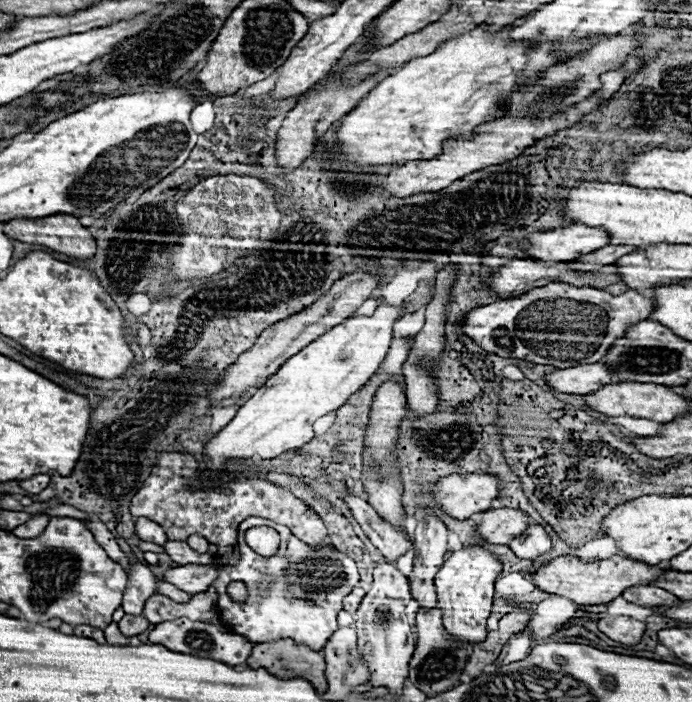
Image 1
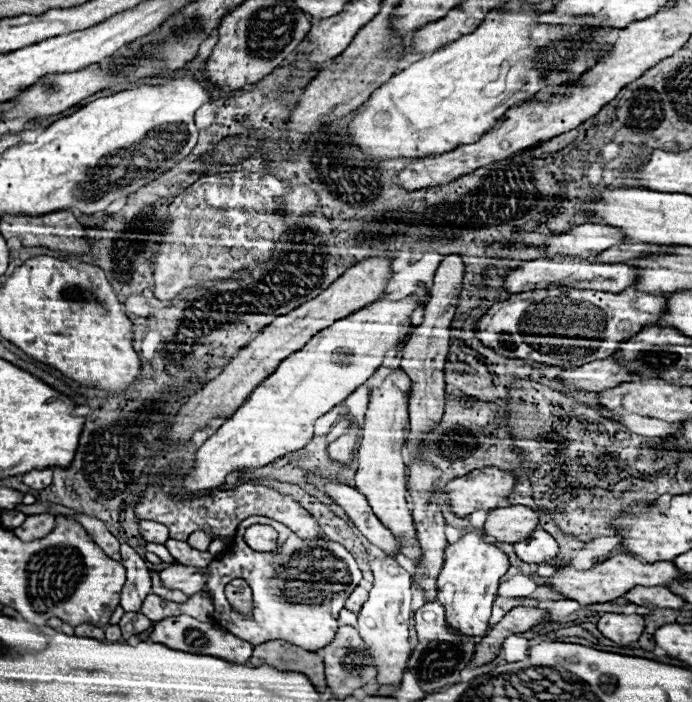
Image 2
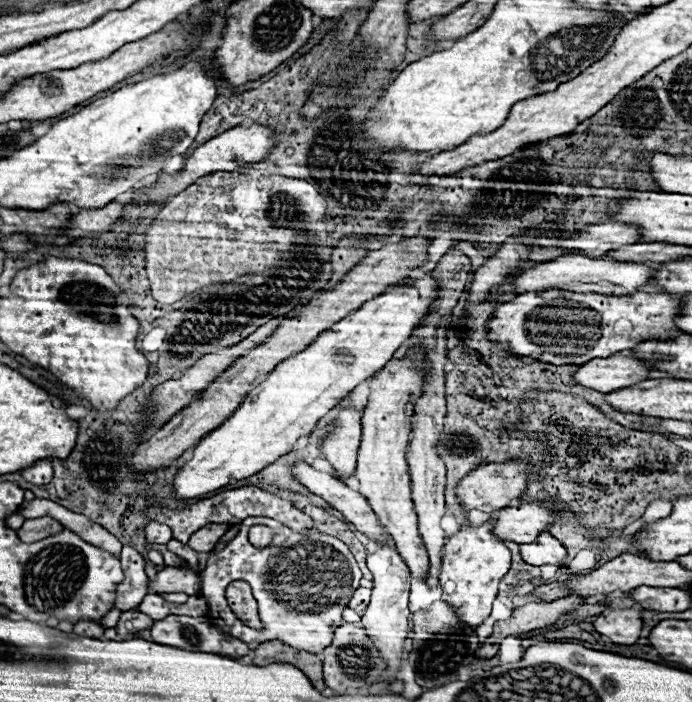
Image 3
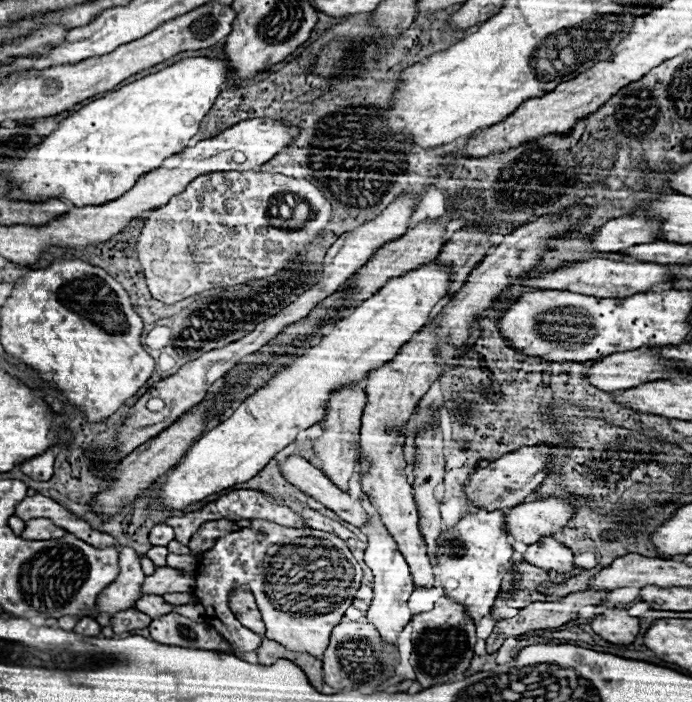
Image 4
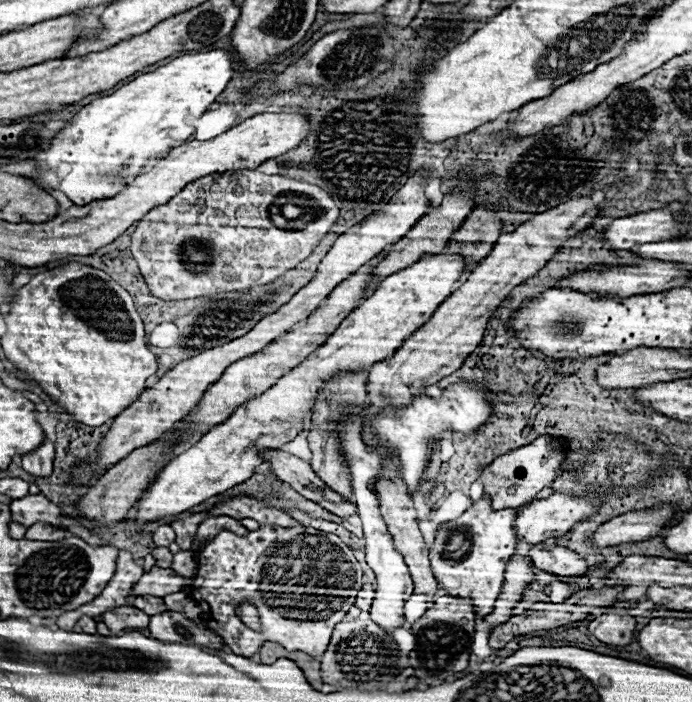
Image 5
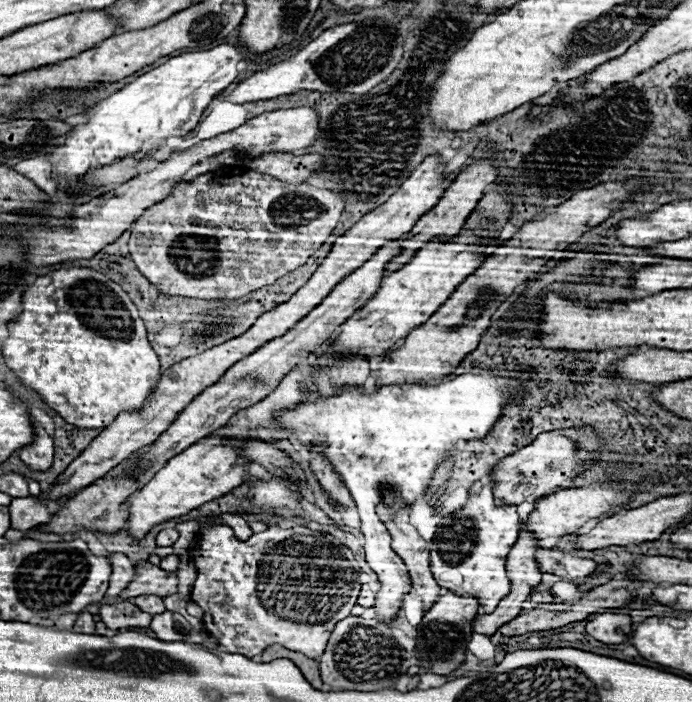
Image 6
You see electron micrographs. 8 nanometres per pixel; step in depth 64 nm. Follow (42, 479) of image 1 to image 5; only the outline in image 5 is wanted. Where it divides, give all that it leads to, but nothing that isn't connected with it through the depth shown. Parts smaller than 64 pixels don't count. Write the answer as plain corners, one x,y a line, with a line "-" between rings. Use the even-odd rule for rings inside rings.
44,438
44,442
22,456
22,468
34,476
50,476
52,474
52,460
54,460
54,444

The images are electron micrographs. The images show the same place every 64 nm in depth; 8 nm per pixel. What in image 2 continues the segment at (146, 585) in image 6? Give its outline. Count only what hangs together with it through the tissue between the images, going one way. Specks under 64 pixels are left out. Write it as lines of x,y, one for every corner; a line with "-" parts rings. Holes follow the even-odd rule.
174,564
160,572
160,580
166,588
182,590
188,596
198,594
206,588
206,568
192,568
184,564

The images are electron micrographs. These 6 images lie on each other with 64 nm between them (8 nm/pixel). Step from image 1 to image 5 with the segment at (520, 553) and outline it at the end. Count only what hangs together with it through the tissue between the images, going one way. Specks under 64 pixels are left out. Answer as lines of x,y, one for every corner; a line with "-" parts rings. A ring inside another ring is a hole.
534,544
530,548
530,558
536,568
558,576
584,576
590,570
586,560
582,560
576,552
556,544

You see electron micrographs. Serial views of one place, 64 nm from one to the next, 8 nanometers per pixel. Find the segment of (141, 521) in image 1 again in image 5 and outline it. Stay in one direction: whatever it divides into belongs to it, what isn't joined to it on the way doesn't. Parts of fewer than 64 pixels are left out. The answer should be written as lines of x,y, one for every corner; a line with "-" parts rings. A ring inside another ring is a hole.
160,526
156,532
154,532
154,544
156,546
170,546
176,538
176,532
170,528
170,526

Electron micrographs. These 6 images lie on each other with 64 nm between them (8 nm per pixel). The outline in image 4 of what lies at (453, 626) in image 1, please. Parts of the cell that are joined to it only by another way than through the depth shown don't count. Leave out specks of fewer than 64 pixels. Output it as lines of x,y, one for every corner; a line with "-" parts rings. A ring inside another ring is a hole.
478,508
476,514
466,514
452,528
442,530
436,552
436,574
444,588
444,594
460,604
466,604
466,612
472,620
480,620
490,614
492,604
500,592
500,582
510,570
512,546
506,532
506,510
488,512

